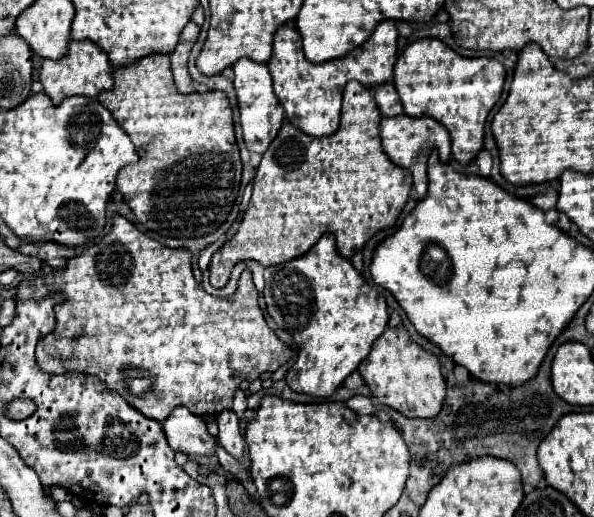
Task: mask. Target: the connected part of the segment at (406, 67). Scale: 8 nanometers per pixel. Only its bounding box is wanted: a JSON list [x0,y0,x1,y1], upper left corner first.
[393,39,505,165]

